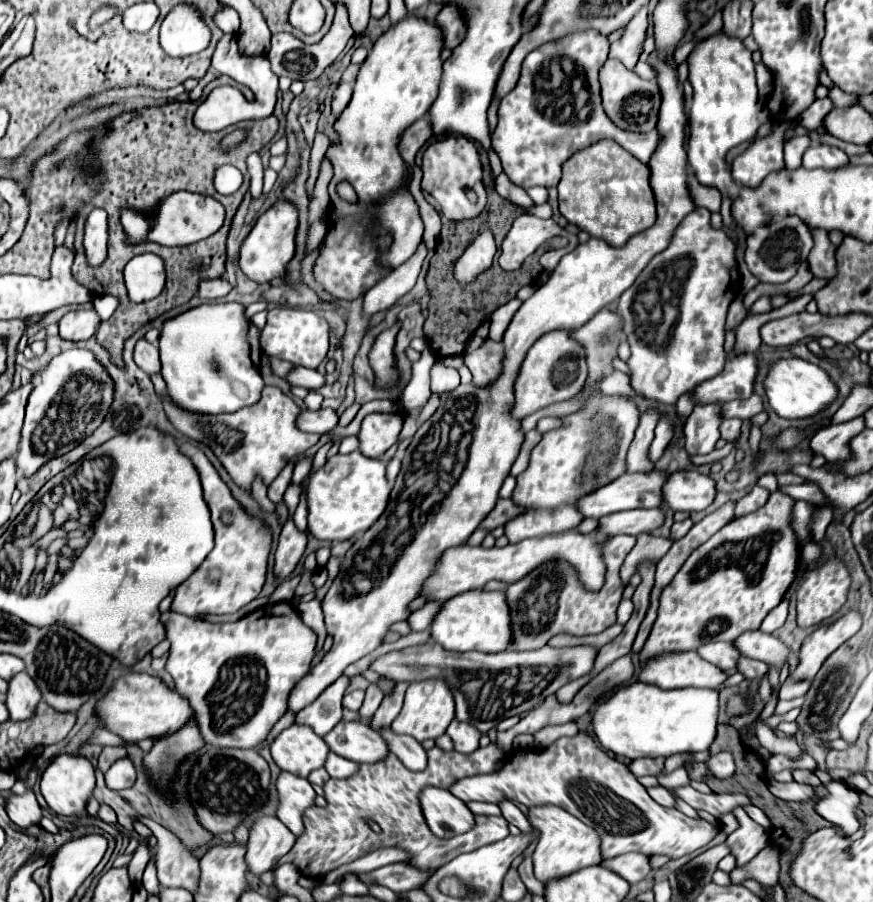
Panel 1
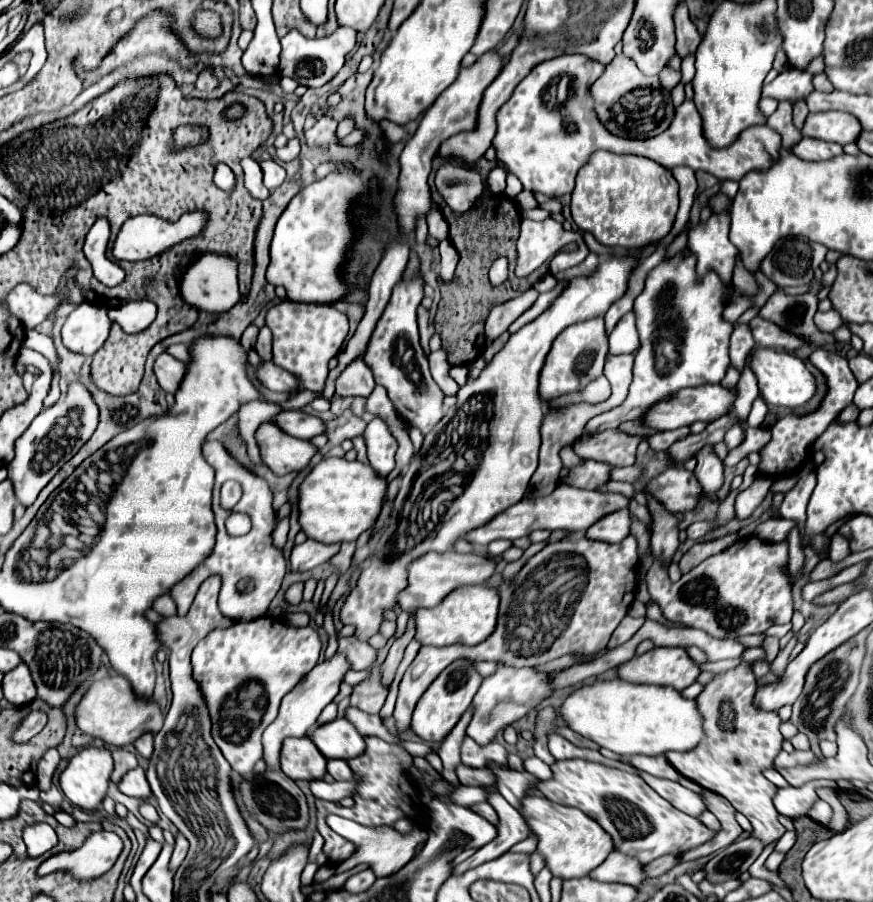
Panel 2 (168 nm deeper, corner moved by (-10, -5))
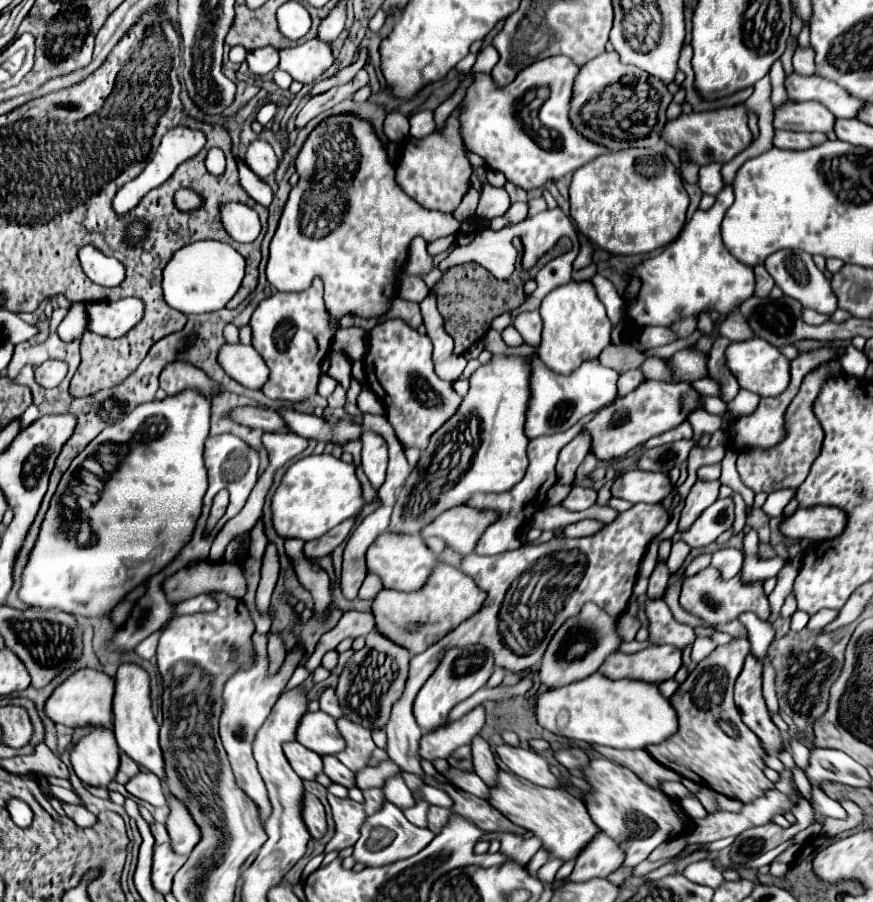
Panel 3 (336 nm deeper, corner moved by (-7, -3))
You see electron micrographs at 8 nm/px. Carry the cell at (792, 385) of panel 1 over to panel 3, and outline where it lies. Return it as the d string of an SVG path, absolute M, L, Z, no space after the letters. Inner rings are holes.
M749 339L749 341L735 341L729 343L725 349L725 361L733 377L743 389L749 389L761 397L775 397L787 389L789 383L789 359L781 355L779 349L775 349L771 343L763 339Z

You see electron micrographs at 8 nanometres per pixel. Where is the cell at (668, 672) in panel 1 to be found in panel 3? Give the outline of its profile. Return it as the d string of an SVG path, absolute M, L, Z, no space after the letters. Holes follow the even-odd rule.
M675 645L647 647L639 653L613 653L599 667L611 679L641 679L647 683L661 683L671 679L681 667L681 651Z

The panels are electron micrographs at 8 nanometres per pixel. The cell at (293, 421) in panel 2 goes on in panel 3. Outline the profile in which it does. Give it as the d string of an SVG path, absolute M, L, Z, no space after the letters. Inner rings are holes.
M237 407L229 413L229 417L239 423L245 425L249 429L261 429L261 431L277 431L283 429L283 419L267 407Z

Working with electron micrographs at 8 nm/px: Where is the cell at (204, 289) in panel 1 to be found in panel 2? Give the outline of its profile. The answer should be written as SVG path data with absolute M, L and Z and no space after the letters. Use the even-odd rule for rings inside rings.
M214 253L200 255L186 269L186 275L182 277L182 297L186 297L186 301L190 301L194 307L198 307L202 311L210 311L210 313L220 313L220 311L232 309L236 305L236 301L240 299L238 265L230 257L222 257L222 255L214 255Z

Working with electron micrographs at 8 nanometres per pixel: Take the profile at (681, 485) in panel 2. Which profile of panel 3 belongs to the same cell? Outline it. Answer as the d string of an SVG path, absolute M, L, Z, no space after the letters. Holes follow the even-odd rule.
M627 471L621 473L613 485L611 495L625 499L629 503L661 503L673 493L669 477L665 473L653 471Z

